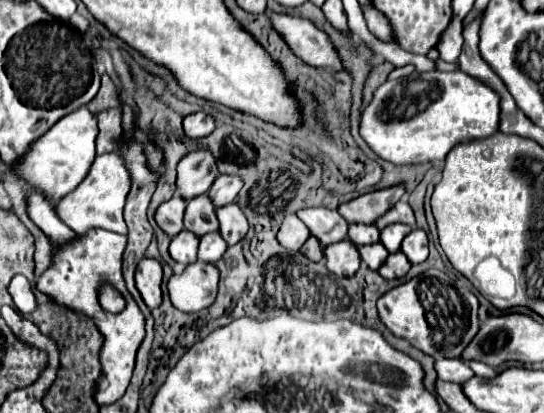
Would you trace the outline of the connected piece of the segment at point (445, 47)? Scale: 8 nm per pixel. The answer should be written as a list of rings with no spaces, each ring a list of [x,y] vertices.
[[[453,17],[449,27],[447,27],[447,35],[441,37],[441,41],[437,43],[437,51],[441,53],[439,57],[445,59],[445,61],[451,61],[455,63],[459,53],[461,53],[461,45],[463,45],[463,37],[461,37],[461,29],[463,29],[463,23],[461,19]]]

